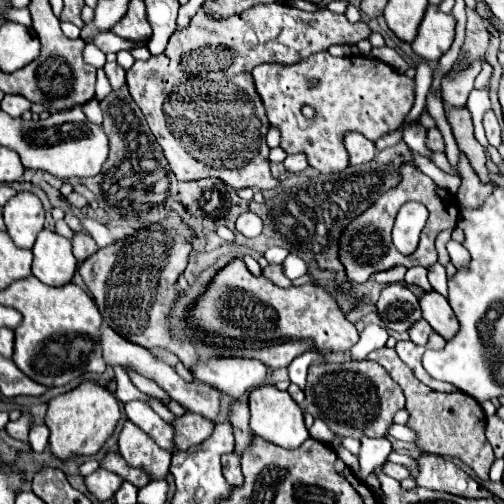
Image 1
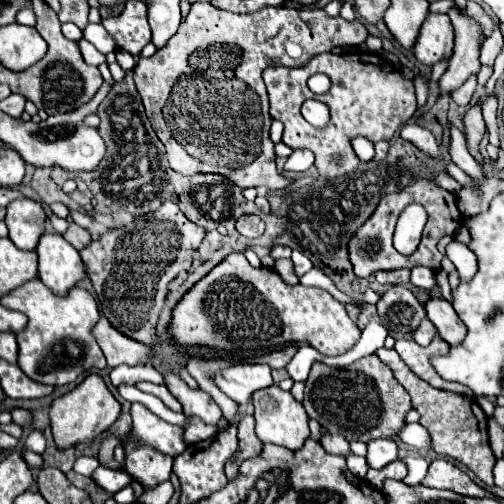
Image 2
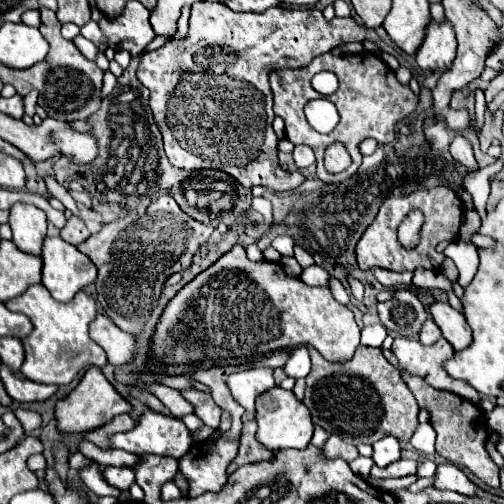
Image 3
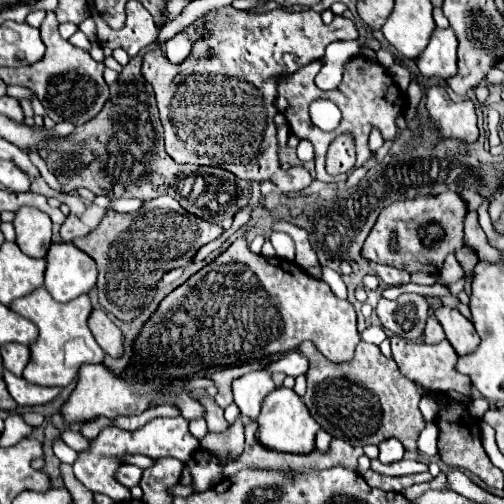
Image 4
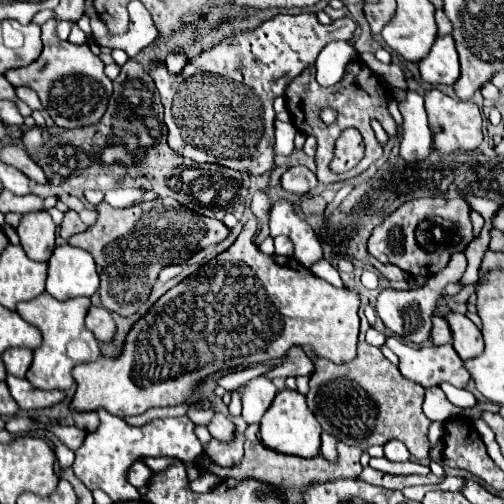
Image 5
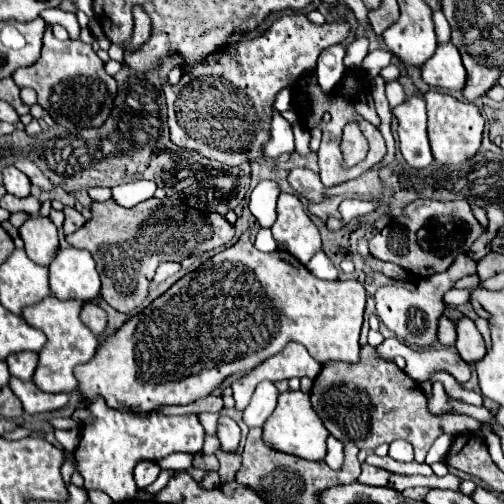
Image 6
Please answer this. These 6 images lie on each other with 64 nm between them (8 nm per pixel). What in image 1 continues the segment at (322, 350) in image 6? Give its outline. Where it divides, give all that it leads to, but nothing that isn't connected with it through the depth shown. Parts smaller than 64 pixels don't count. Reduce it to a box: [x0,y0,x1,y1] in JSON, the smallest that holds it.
[44,260,358,462]

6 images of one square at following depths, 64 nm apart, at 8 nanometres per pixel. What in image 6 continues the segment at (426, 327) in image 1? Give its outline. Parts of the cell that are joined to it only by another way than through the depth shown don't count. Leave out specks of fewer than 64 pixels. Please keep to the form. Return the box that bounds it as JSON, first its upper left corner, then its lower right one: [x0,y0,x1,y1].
[438,316,456,346]

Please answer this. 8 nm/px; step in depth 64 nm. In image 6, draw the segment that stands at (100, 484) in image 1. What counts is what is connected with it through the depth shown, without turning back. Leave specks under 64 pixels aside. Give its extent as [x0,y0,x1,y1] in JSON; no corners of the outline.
[134,460,160,490]

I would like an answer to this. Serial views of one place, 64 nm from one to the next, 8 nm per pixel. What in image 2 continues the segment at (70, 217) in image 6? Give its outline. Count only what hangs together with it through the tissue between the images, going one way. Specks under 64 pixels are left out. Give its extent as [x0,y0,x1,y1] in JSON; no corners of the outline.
[64,224,92,252]

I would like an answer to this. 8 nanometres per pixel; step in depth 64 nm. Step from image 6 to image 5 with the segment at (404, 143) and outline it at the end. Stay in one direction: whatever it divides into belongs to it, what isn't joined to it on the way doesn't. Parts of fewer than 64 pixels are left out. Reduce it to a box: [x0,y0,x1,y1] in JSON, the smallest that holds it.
[400,90,430,162]

